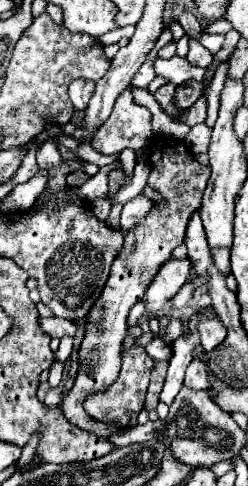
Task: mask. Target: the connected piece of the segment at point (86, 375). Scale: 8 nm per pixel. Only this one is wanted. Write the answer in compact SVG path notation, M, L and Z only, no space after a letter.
M154 139L152 141L152 153L148 157L152 163L152 171L148 177L148 185L160 193L164 203L156 203L148 215L126 231L124 245L118 251L116 259L112 261L110 277L100 293L100 297L94 301L96 305L90 307L88 315L84 317L86 335L82 339L82 345L78 349L78 375L74 379L74 385L70 391L66 391L62 399L62 413L64 417L98 437L110 437L116 429L108 429L108 425L96 425L82 407L82 401L86 393L106 389L116 379L116 373L120 371L120 353L122 353L122 339L128 333L126 317L128 311L142 301L148 285L154 281L160 267L170 259L170 253L174 247L178 247L184 241L184 225L188 223L188 217L192 211L200 207L210 169L196 163L192 151L186 147L184 141L166 141L166 139Z

